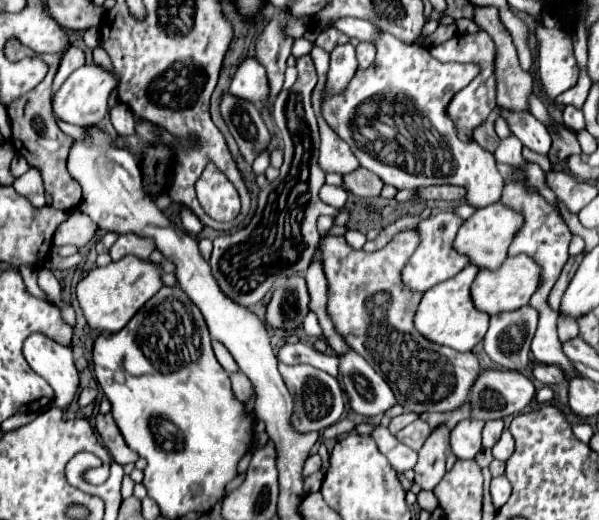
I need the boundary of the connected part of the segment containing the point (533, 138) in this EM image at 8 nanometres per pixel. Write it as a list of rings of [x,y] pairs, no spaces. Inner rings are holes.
[[[504,110],[502,116],[508,120],[514,136],[518,136],[522,140],[522,144],[538,154],[548,154],[552,138],[548,128],[538,122],[532,114],[524,112],[524,114],[516,114],[516,112],[508,112]]]

